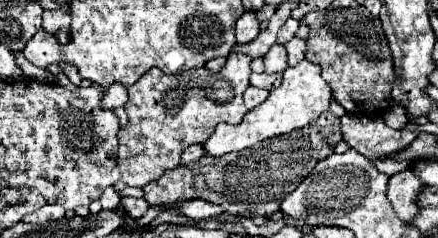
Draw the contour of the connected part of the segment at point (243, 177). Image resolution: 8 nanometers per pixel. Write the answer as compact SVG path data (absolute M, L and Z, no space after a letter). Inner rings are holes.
M326 112L310 126L302 130L294 130L294 134L284 134L278 138L270 138L266 142L258 142L250 150L242 150L238 154L226 154L222 158L206 158L202 156L196 162L176 166L174 170L166 170L162 178L150 182L144 192L146 200L152 206L170 208L178 202L200 198L220 206L230 216L270 216L280 208L282 198L290 194L314 168L314 164L334 152L334 146L342 140L340 120Z

